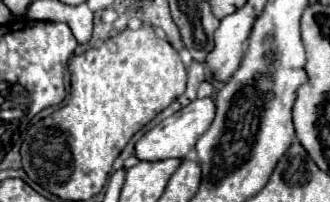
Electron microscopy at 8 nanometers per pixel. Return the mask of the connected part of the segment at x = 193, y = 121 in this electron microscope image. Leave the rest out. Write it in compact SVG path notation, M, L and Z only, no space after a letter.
M196 98L192 104L178 110L174 116L162 120L158 126L148 130L136 142L136 156L140 160L166 160L166 158L184 158L194 146L196 140L210 128L216 116L216 104L212 98Z

